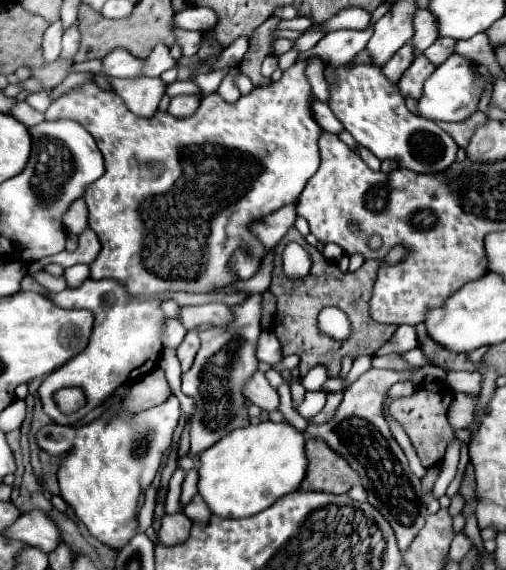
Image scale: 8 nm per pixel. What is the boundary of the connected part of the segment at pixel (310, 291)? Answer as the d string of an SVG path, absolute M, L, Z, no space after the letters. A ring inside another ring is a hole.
M295 227L289 229L289 233L283 237L283 241L279 241L277 247L275 247L273 281L271 281L271 287L269 287L269 291L277 297L277 315L275 315L275 321L273 321L273 333L277 335L277 339L281 343L281 351L283 351L285 357L287 355L299 355L301 377L305 377L305 373L309 369L317 367L317 365L323 365L327 369L327 373L331 377L335 377L335 375L339 375L341 359L345 355L349 355L351 359L357 359L359 355L373 355L375 349L385 345L397 329L395 325L375 323L369 317L369 299L371 299L373 283L375 283L375 277L377 277L377 267L379 267L377 263L379 261L371 259L371 261L365 261L355 273L341 273L341 269L333 261L327 261L313 245L303 243L303 247L307 251L311 251L311 255L313 255L313 271L303 281L291 281L283 275L281 259L279 259L279 251L283 247L283 243L289 243L289 241L297 241L301 245L301 233ZM325 307L339 307L341 311L347 313L349 323L351 323L349 339L335 341L333 337L319 333L317 315Z

